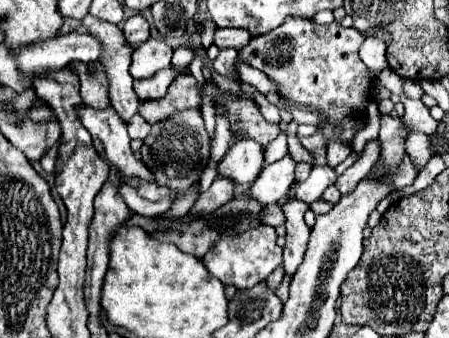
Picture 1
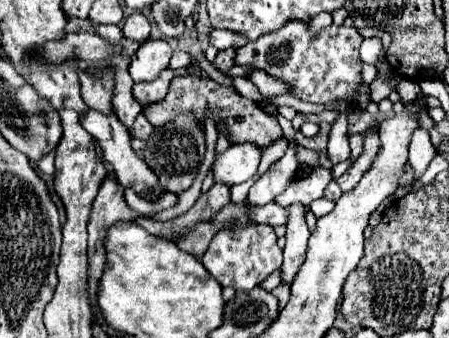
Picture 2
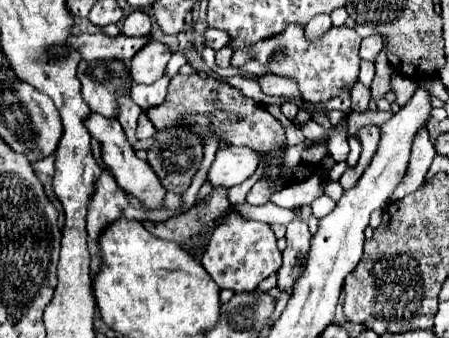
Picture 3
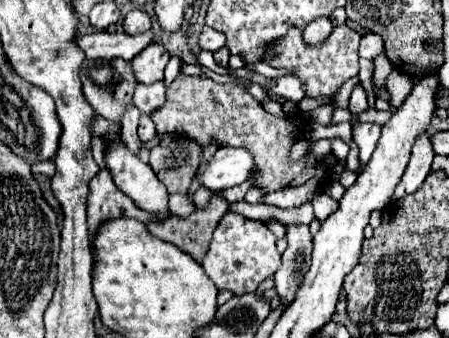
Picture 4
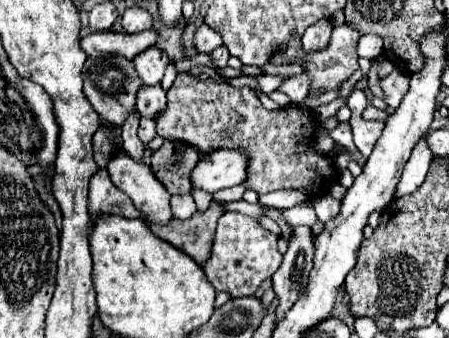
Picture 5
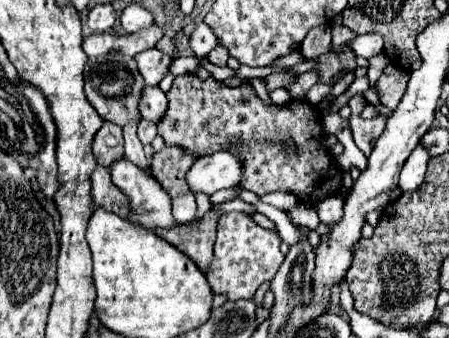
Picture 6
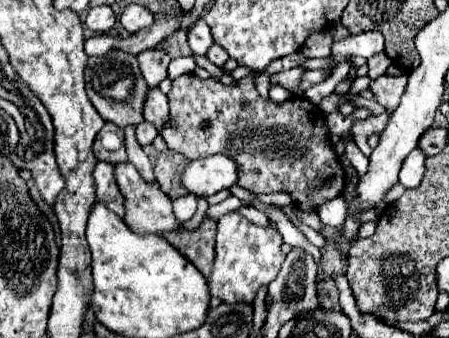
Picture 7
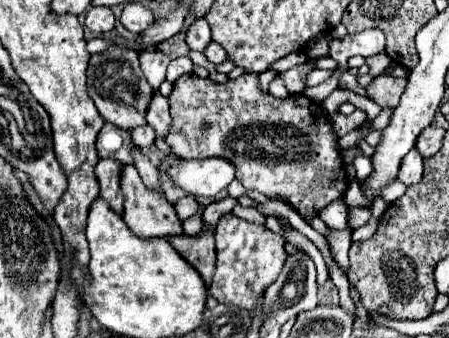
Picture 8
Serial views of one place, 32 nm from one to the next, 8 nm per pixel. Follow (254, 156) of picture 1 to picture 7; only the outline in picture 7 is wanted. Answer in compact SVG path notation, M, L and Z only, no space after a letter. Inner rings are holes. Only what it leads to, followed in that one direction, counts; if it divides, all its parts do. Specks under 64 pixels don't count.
M226 154L192 160L182 172L182 184L196 196L212 196L238 182L238 164Z

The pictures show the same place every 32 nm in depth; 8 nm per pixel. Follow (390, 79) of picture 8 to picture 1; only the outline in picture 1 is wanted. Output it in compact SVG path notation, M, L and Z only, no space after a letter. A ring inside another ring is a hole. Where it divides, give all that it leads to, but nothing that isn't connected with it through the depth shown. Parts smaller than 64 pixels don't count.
M404 80L404 92L406 92L408 98L414 98L414 100L420 100L422 94L424 94L422 86L418 82L414 82L414 80Z

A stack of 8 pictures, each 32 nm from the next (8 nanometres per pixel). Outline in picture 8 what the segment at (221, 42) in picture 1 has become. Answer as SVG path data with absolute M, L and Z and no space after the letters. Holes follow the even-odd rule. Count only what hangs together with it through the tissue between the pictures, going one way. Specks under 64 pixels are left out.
M198 18L198 20L186 30L186 44L190 46L190 50L204 52L204 48L208 48L210 42L212 42L212 36L210 36L208 22L206 22L204 18Z

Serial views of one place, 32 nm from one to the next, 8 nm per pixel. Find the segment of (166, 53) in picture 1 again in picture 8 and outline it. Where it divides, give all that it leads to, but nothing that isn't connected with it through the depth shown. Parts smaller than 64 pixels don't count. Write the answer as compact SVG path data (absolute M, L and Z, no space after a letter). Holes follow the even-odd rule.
M144 50L140 56L140 68L148 80L148 84L156 90L166 80L166 68L170 58L160 50Z

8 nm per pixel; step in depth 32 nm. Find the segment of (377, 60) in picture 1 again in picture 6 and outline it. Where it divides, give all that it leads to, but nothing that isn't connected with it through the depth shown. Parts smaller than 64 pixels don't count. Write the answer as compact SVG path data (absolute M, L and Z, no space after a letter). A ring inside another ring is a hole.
M378 34L356 36L356 40L352 42L352 50L356 52L356 56L362 56L362 58L372 58L376 54L382 54L384 52L382 36L378 36Z

